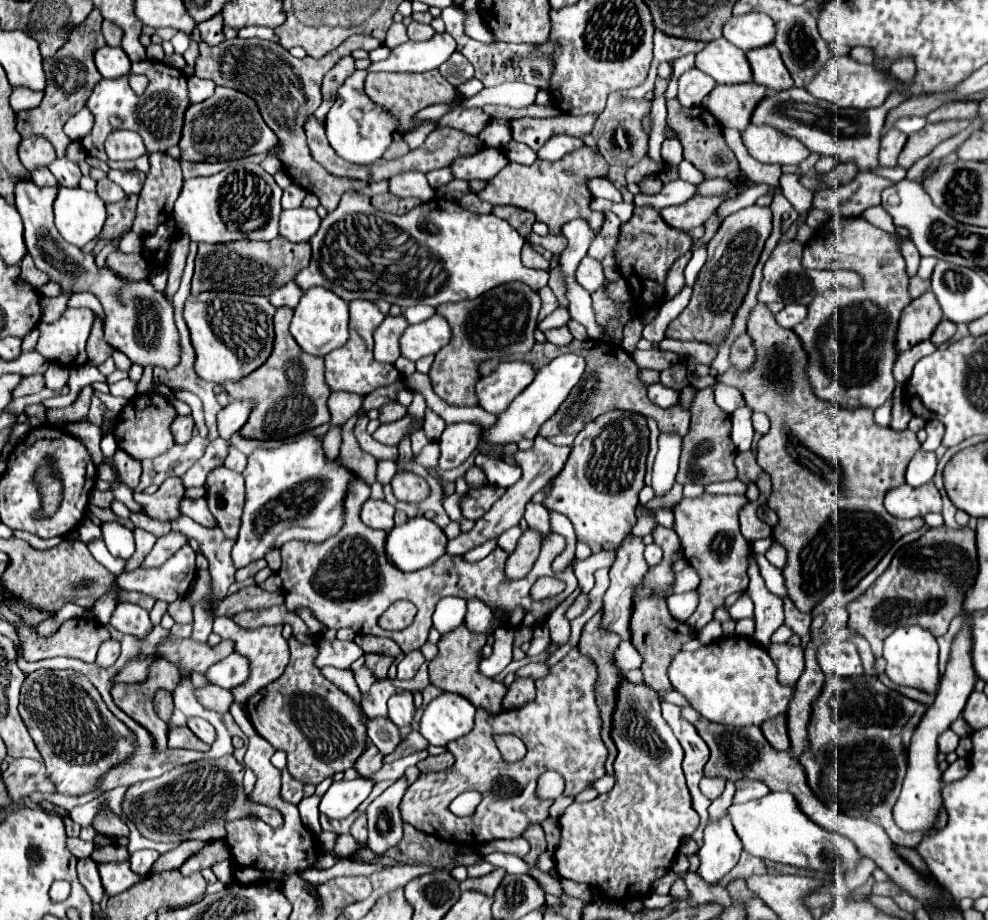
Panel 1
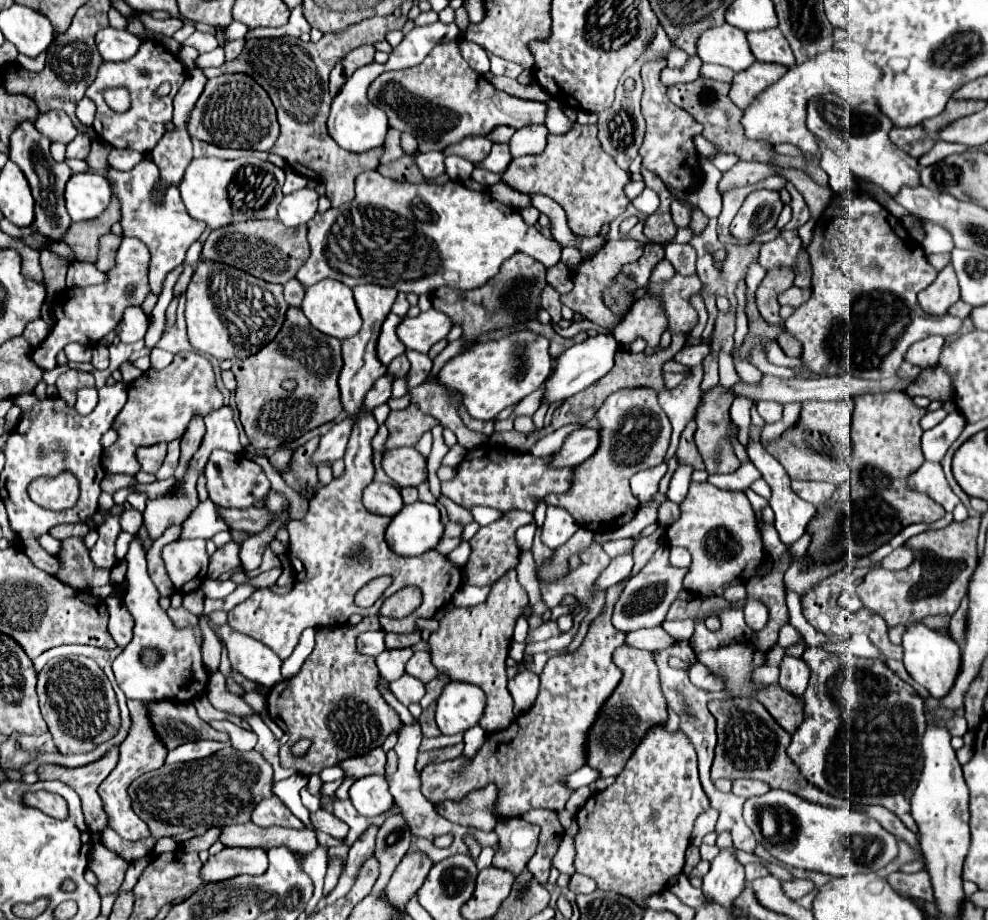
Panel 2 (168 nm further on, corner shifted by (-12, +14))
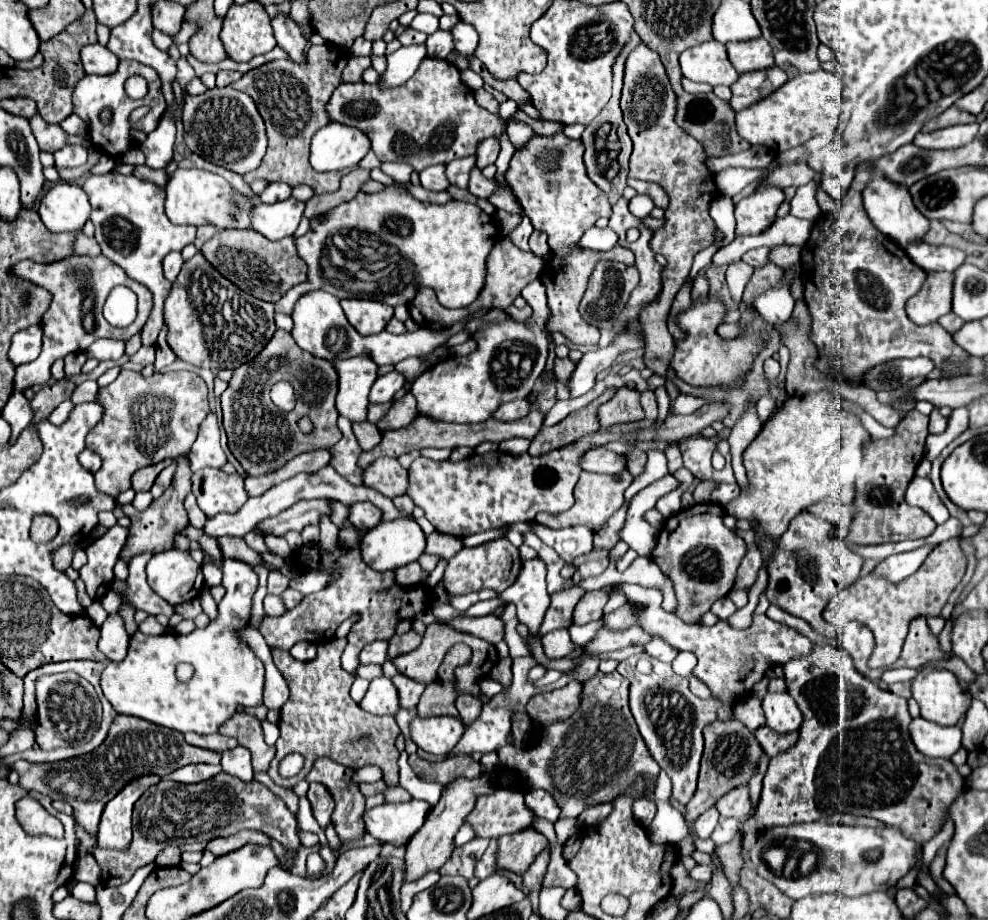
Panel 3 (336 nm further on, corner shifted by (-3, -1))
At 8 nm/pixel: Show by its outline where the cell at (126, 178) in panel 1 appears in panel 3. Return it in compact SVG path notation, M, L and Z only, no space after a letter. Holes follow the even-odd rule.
M109 172L101 178L85 178L81 188L89 196L95 240L99 242L103 256L119 264L129 278L147 286L153 294L153 308L141 330L141 342L143 346L155 346L163 326L163 300L167 298L167 288L171 288L171 282L163 276L161 260L169 252L181 252L183 246L191 244L195 240L195 226L171 224L163 212L163 188L135 176Z

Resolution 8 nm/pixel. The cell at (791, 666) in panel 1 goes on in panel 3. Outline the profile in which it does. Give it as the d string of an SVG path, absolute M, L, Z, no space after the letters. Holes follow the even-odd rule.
M785 692L767 694L763 698L763 710L767 716L767 726L777 734L787 734L801 728L803 714L795 700L791 700Z

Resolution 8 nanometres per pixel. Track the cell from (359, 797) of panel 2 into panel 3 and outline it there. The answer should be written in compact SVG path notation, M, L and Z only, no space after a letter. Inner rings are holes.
M409 800L403 804L381 804L363 814L367 832L383 844L407 846L413 834L423 826L425 812L431 806L421 800Z

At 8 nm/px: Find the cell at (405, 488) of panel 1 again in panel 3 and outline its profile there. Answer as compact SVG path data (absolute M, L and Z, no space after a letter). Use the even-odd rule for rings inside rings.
M379 458L363 470L363 484L379 490L387 498L395 498L405 494L409 474L395 458Z

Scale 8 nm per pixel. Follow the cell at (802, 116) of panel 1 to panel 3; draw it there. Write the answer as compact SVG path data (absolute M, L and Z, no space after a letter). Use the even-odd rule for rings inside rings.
M873 174L873 180L863 190L863 202L873 226L903 250L913 242L921 242L929 232L929 220L913 206L909 190L899 184L891 184L889 180L883 180L883 176L879 174Z

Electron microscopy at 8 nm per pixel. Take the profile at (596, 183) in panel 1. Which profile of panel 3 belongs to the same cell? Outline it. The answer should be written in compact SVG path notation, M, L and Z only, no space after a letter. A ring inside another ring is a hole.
M633 196L631 200L629 200L629 212L633 214L633 216L637 216L637 218L645 218L645 216L649 216L651 214L651 210L655 208L655 204L653 204L653 200L649 198L649 196Z

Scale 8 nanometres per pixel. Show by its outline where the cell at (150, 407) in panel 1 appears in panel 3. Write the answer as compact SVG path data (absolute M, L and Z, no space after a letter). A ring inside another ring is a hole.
M123 368L113 384L99 388L95 402L103 406L103 416L87 434L85 446L103 458L101 470L95 472L95 486L99 492L109 496L129 490L135 470L157 464L165 458L179 458L187 452L187 448L195 442L203 416L211 412L207 402L207 386L203 378L193 372L157 372L145 378L141 372ZM149 414L167 414L167 430L163 428L163 432L157 432L155 422L149 422L147 418ZM149 428L151 434L143 434L143 430Z

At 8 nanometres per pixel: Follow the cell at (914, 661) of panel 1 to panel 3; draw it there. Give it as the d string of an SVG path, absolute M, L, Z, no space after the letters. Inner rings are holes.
M943 668L919 670L911 690L921 708L921 718L941 726L955 726L971 706L971 696L965 694L955 674Z

